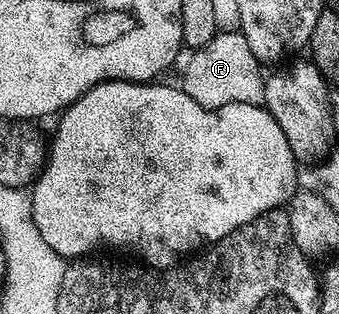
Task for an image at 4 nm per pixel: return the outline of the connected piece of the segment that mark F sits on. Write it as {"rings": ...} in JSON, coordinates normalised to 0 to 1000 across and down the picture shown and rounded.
{"rings":[[[705,99],[643,102],[622,134],[560,175],[531,280],[590,341],[637,350],[670,328],[764,328],[776,315],[782,245],[770,201],[737,166],[735,140]]]}

